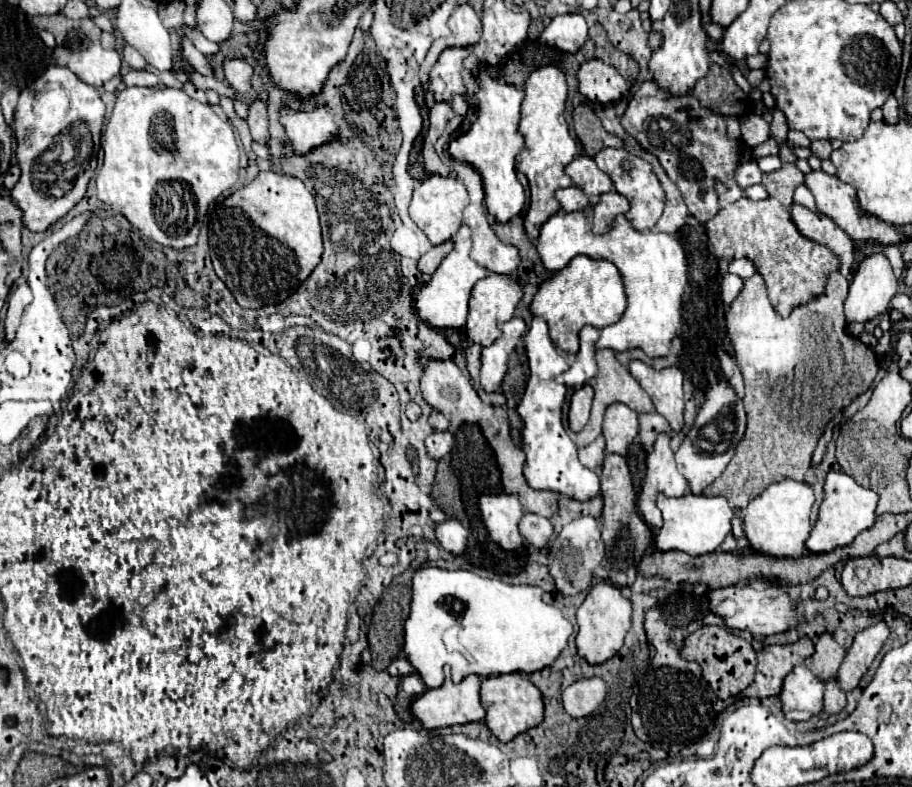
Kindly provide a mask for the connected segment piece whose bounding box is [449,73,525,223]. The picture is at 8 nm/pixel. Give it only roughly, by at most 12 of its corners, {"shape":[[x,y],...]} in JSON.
{"shape":[[479,75],[477,121],[453,139],[471,163],[491,217],[525,207],[515,157],[521,87]]}

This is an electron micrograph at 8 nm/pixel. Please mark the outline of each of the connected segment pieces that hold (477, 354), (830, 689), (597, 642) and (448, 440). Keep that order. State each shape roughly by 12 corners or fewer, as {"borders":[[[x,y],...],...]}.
{"borders":[[[481,345],[467,347],[467,371],[480,386]],[[837,679],[825,683],[825,713],[839,713],[847,693]],[[601,581],[577,609],[579,655],[605,663],[631,627],[631,601]],[[433,431],[425,439],[427,455],[435,461],[453,449],[449,431]]]}

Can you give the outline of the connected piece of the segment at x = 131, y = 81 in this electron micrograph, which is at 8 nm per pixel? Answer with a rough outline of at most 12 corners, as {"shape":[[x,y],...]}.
{"shape":[[129,71],[123,77],[127,87],[153,87],[159,83],[155,71]]}

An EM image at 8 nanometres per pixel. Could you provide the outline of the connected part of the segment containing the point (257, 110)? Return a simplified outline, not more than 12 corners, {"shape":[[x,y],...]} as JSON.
{"shape":[[249,105],[247,123],[253,141],[267,145],[267,111]]}

